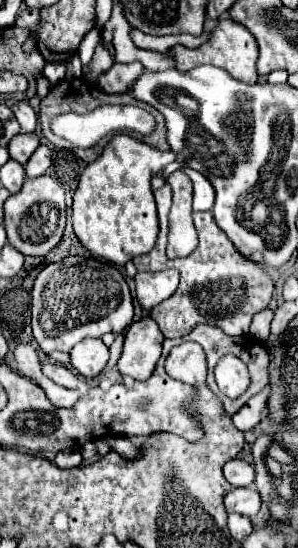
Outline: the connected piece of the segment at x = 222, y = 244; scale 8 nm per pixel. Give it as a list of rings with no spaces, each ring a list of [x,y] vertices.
[[[168,185],[162,189],[154,191],[156,197],[156,207],[158,207],[158,219],[160,219],[160,233],[158,241],[152,249],[152,253],[134,257],[134,265],[139,272],[157,271],[157,263],[164,263],[166,267],[174,267],[180,271],[180,285],[176,293],[156,305],[150,311],[150,317],[158,323],[162,335],[166,339],[176,339],[188,335],[196,325],[206,323],[206,325],[216,325],[222,329],[228,337],[240,337],[248,335],[252,315],[258,313],[260,309],[268,307],[274,291],[272,277],[260,269],[258,263],[252,263],[246,259],[226,237],[226,233],[216,225],[214,217],[210,211],[198,211],[194,213],[194,225],[198,231],[198,247],[182,259],[168,259],[164,249],[166,249],[166,233],[168,233],[168,209],[172,201],[172,191]]]

